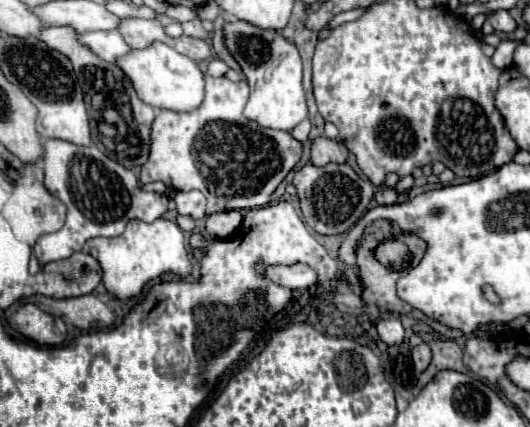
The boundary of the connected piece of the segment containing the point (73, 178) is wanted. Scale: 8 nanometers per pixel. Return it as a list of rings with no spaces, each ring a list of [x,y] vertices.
[[[45,140],[45,186],[67,206],[67,218],[61,230],[43,234],[37,238],[33,253],[37,254],[39,262],[61,260],[79,252],[89,238],[95,236],[121,236],[129,220],[155,222],[167,212],[169,198],[157,192],[143,192],[135,174],[109,160],[97,146],[75,146],[65,140]]]

